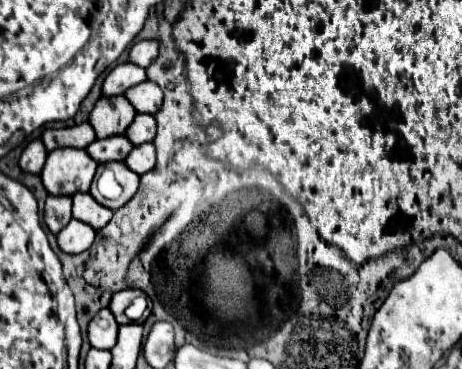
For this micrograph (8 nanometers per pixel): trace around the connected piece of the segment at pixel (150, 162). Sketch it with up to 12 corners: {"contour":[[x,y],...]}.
{"contour":[[153,143],[133,147],[125,165],[137,175],[155,165]]}

